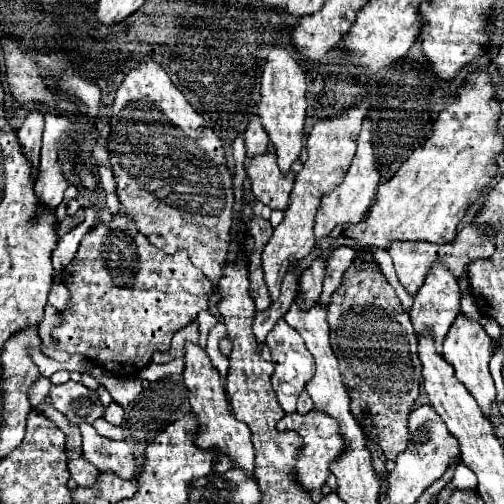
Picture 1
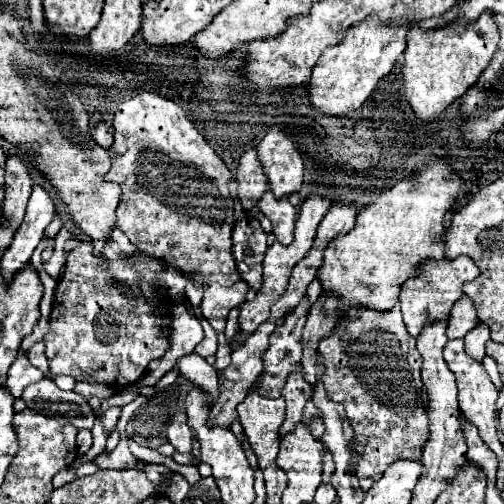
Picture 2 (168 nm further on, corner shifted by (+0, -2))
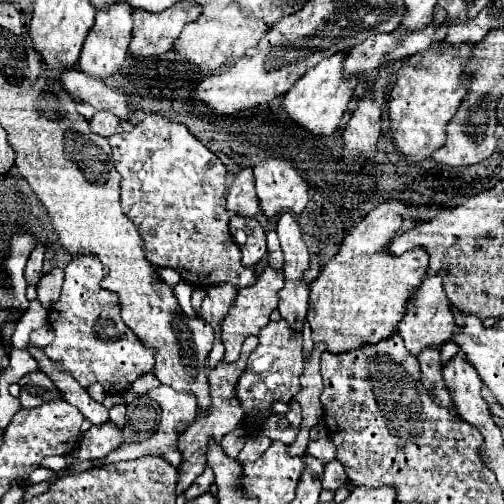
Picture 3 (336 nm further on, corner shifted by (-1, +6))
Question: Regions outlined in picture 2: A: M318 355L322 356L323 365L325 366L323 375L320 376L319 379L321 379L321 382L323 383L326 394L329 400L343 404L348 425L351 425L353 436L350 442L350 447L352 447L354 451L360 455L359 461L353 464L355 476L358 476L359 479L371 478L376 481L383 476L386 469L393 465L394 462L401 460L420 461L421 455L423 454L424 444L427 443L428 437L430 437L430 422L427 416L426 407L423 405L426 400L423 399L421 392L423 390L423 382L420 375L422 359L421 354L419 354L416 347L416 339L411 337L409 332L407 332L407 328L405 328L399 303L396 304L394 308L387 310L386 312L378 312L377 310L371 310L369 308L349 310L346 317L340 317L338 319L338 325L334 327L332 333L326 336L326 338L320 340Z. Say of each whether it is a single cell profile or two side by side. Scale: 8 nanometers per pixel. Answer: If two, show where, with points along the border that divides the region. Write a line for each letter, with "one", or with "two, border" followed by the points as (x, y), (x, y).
A: one

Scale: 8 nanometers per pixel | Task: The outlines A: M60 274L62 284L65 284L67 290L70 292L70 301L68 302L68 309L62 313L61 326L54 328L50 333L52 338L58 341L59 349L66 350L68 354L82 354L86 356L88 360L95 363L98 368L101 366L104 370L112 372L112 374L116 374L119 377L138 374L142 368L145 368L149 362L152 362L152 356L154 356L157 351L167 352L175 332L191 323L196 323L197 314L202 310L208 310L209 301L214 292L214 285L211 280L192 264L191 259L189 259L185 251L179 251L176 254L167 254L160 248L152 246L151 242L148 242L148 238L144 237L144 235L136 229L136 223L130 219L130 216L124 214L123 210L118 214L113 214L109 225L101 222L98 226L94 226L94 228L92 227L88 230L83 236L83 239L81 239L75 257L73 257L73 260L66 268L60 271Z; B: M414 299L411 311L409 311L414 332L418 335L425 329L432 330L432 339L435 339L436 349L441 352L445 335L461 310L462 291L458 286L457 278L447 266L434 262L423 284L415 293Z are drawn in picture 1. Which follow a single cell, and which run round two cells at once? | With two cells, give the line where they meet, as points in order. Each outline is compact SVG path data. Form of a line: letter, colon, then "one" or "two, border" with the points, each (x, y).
A: one
B: one

